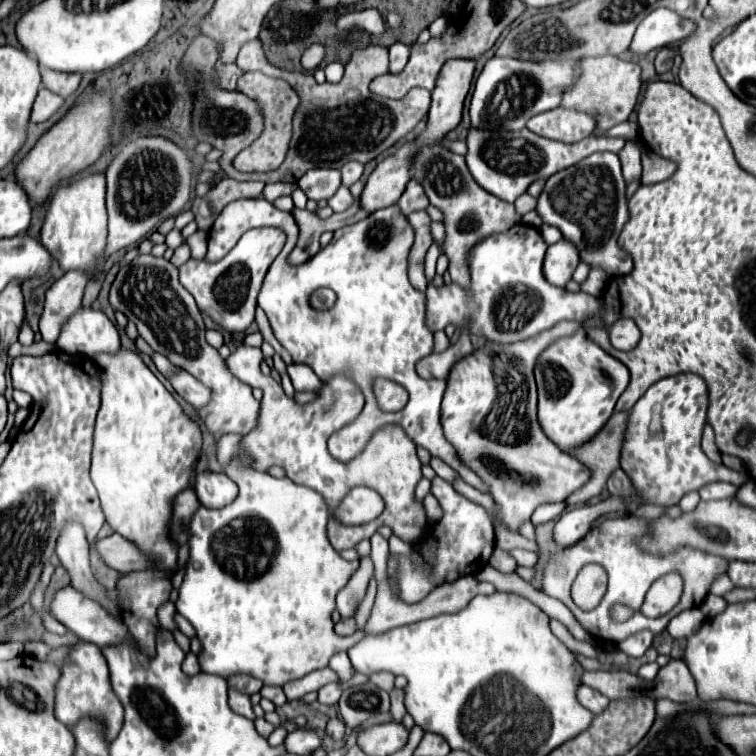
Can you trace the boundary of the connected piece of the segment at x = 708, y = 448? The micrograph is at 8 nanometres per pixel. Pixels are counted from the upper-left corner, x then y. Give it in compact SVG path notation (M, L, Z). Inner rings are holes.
M706 425L704 427L704 437L702 437L702 451L712 459L712 461L722 461L720 459L720 451L718 451L718 447L716 447L716 443L714 443L714 431L712 431L712 427L710 425Z

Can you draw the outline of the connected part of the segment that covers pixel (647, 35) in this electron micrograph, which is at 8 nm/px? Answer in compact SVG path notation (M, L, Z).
M666 7L654 9L636 29L630 51L648 53L658 47L666 47L670 43L682 41L696 29L696 23L684 21L680 15L672 13Z

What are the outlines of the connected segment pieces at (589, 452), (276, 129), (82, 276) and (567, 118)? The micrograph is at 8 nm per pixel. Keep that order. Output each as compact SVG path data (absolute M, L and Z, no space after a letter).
M614 413L604 429L600 429L600 433L592 437L592 441L586 441L586 445L566 451L568 455L582 461L592 473L588 483L580 491L576 491L576 495L568 497L568 505L584 505L588 499L600 495L610 473L620 467L622 431L626 429L626 417L626 413Z
M260 71L242 73L240 81L238 81L238 91L248 95L250 99L262 95L262 99L256 99L256 103L258 103L258 109L264 117L264 131L260 133L260 137L250 147L242 149L236 155L234 167L238 171L248 171L248 173L252 173L252 171L258 171L258 173L274 171L282 165L282 161L286 157L288 143L290 143L290 137L292 137L292 117L294 117L294 111L296 111L300 99L298 99L296 91L284 79L270 79L269 82L266 75L260 73Z
M68 271L46 291L44 311L40 315L40 335L46 343L56 343L60 325L64 325L64 321L76 313L76 307L80 307L88 281L90 275L82 271Z
M558 107L532 117L528 121L528 129L548 139L556 139L562 143L576 143L592 133L594 121L584 113Z

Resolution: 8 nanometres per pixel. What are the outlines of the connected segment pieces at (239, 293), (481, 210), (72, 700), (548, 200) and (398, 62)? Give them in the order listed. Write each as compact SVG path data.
M254 229L246 231L242 239L236 243L236 247L218 263L206 263L206 261L186 261L180 267L180 283L190 291L190 295L196 299L196 305L200 311L212 317L214 323L218 323L222 329L230 333L240 333L250 327L254 321L256 311L256 297L262 287L262 279L270 267L270 263L276 259L280 249L284 247L286 235L282 229Z
M442 141L434 143L432 147L422 147L416 153L416 157L412 157L410 169L412 169L410 171L412 179L420 181L430 203L446 215L444 217L446 243L442 245L442 251L450 259L448 273L454 283L458 283L462 289L468 289L468 285L470 285L468 255L474 249L474 245L478 245L484 237L490 237L492 233L508 231L512 225L520 223L522 217L516 213L512 203L500 201L498 197L492 197L486 189L480 189L480 185L476 185L474 177L468 173L464 157L448 151L442 145Z
M78 641L76 645L70 647L70 653L64 659L64 665L60 669L60 679L56 683L54 713L56 719L68 727L78 723L82 717L100 719L106 725L106 733L110 741L120 733L124 723L124 709L110 687L110 673L100 647L86 641Z
M592 153L590 157L582 159L578 165L572 165L546 181L546 187L542 195L538 197L536 211L540 213L544 223L556 225L562 231L562 235L578 247L582 261L586 261L590 267L602 267L608 275L626 275L632 271L634 263L628 257L628 253L618 247L618 241L616 241L618 233L628 221L628 207L626 207L624 191L626 191L626 183L622 177L618 155L616 153Z
M394 43L392 47L388 47L388 53L390 53L390 73L400 73L410 57L410 47Z

